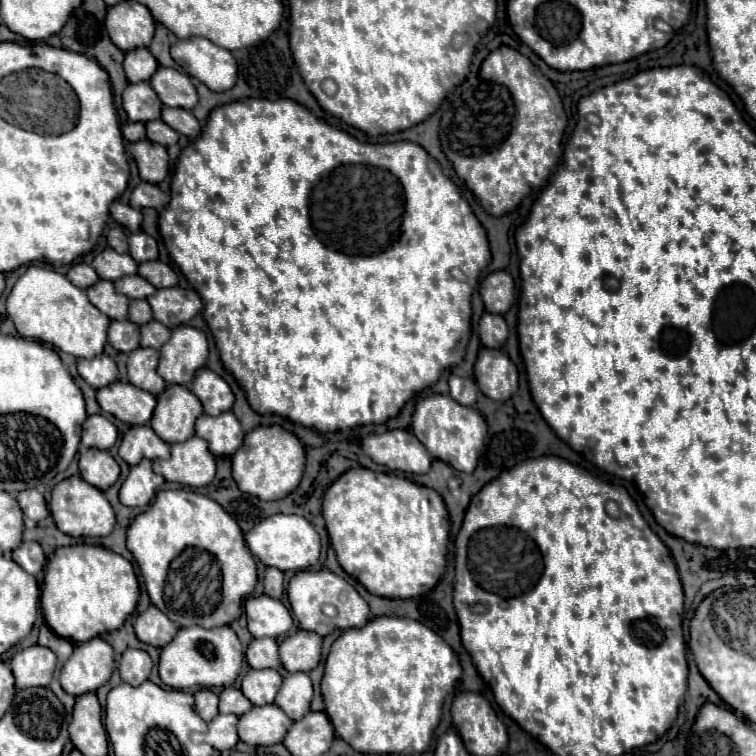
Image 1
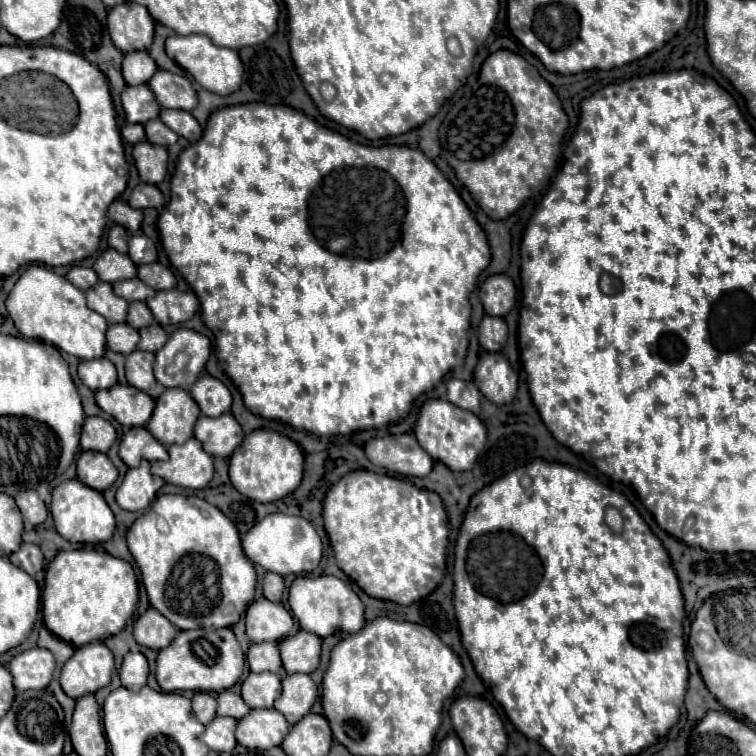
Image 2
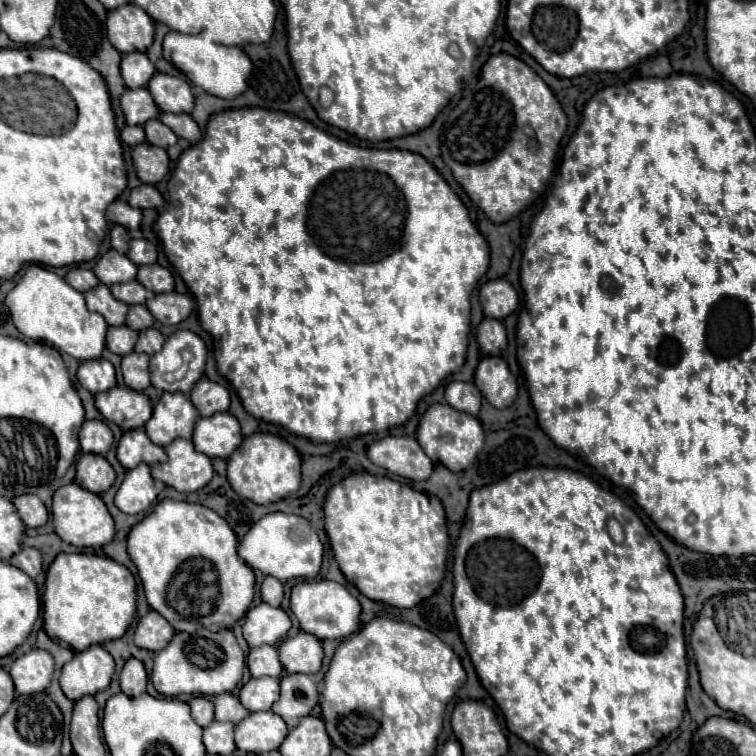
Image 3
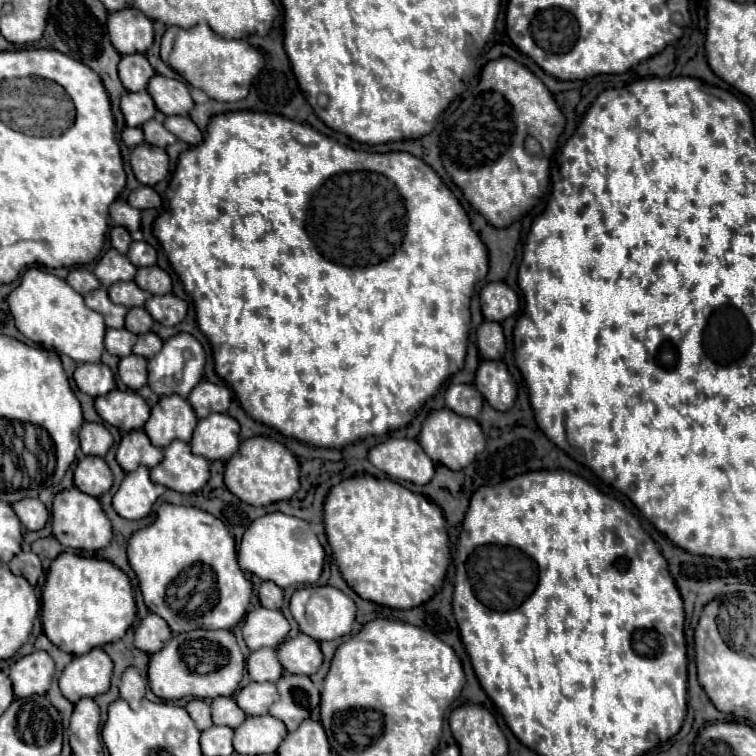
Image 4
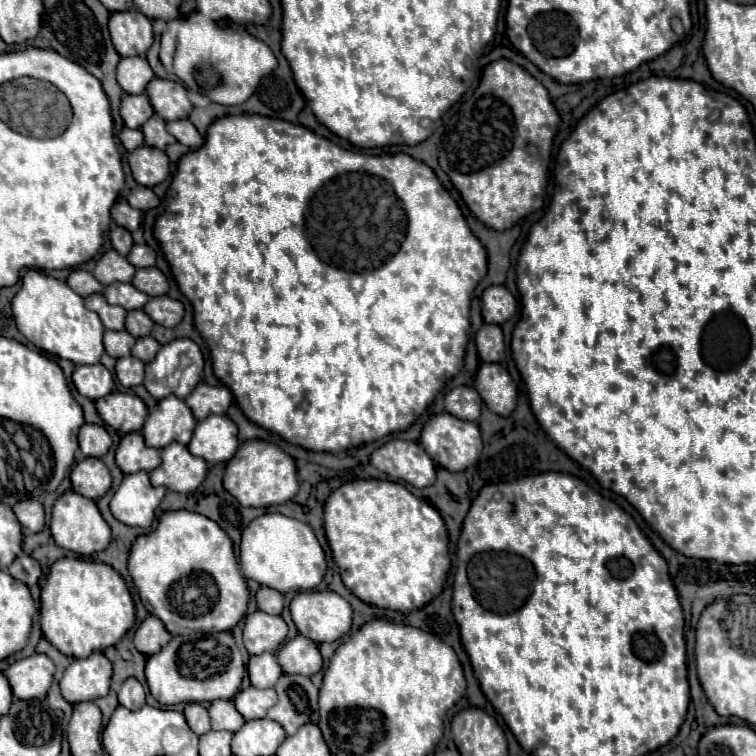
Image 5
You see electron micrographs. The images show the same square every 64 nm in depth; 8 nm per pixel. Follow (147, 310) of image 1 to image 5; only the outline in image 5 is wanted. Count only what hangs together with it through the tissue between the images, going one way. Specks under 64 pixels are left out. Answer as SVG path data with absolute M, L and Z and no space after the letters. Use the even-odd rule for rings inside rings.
M142 310L128 312L128 316L126 316L126 330L128 330L134 338L148 336L150 330L152 330L152 326L154 326L154 322L152 322Z

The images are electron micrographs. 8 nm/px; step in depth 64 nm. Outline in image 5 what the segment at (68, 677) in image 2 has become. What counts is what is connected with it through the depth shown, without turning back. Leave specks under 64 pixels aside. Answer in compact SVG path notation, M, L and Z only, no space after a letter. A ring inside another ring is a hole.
M94 652L84 660L74 660L60 678L60 692L66 702L80 704L108 694L112 664L102 652Z

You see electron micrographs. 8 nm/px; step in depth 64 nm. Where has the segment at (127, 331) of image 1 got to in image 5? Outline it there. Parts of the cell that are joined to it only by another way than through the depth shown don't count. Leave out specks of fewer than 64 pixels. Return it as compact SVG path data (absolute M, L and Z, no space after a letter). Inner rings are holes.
M126 330L120 332L104 332L104 350L112 356L112 358L122 358L122 356L130 356L130 350L134 346L136 338L132 334L128 334Z

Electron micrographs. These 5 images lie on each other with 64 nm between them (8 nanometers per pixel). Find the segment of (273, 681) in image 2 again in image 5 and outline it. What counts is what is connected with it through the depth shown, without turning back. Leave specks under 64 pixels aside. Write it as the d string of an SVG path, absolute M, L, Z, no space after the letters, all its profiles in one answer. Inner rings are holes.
M246 688L234 698L236 710L244 716L244 720L266 718L268 708L276 704L276 690L272 688Z

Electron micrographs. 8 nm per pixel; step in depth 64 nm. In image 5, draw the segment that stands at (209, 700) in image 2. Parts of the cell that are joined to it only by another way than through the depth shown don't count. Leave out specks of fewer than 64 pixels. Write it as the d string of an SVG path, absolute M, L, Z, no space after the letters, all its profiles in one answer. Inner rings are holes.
M186 704L184 716L188 726L192 728L194 734L206 734L210 730L210 720L208 720L208 710L202 704Z

